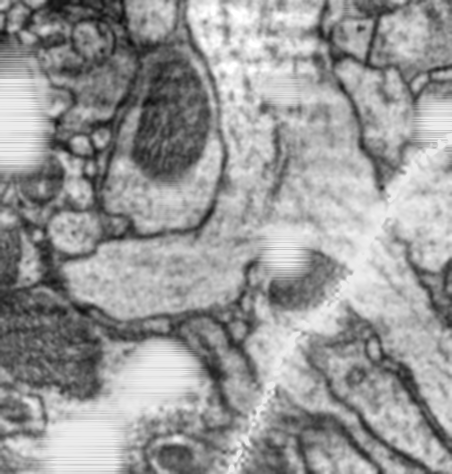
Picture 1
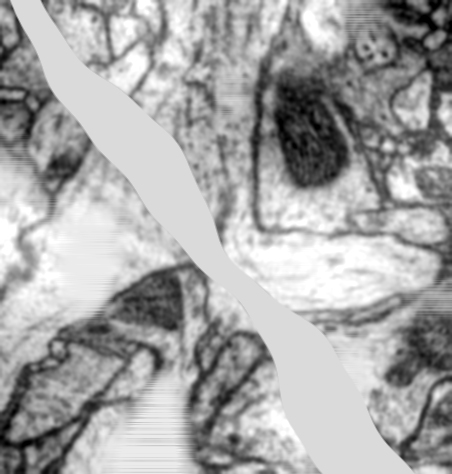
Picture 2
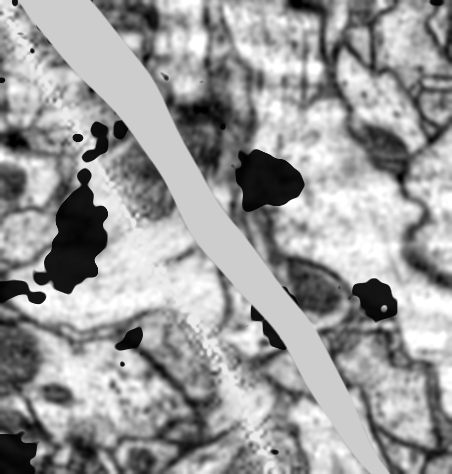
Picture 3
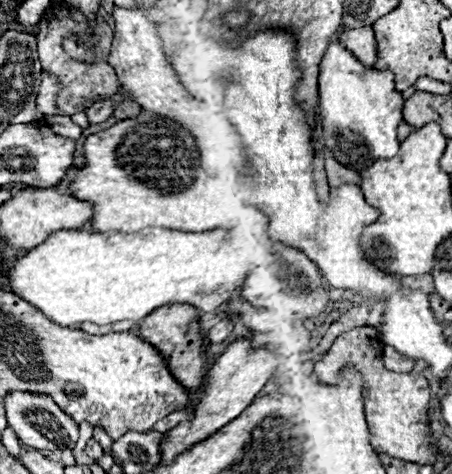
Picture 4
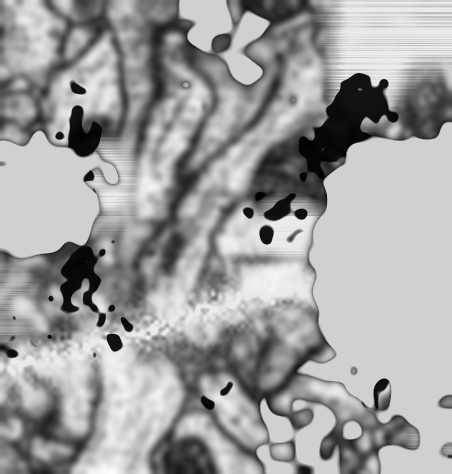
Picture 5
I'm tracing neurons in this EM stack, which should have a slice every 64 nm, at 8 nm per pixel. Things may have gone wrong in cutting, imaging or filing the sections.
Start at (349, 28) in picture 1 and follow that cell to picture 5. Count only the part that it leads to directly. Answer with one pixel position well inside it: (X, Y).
(80, 37)

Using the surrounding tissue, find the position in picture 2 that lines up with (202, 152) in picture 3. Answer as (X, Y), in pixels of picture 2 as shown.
(295, 140)

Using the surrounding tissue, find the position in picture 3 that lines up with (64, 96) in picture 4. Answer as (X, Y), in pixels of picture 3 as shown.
(39, 110)

